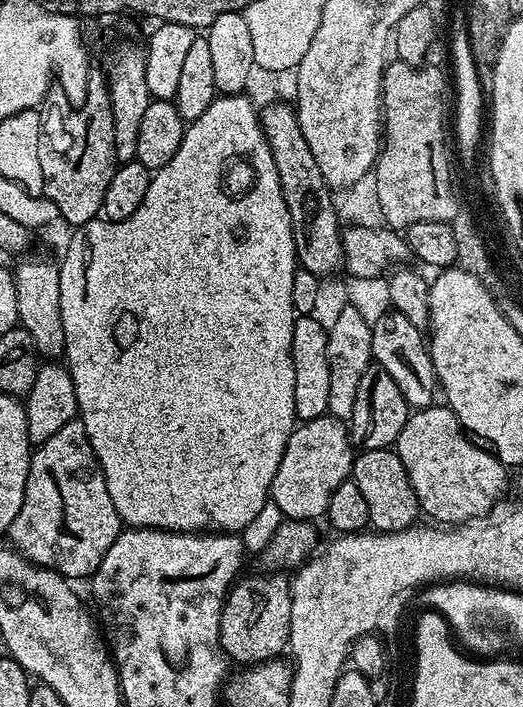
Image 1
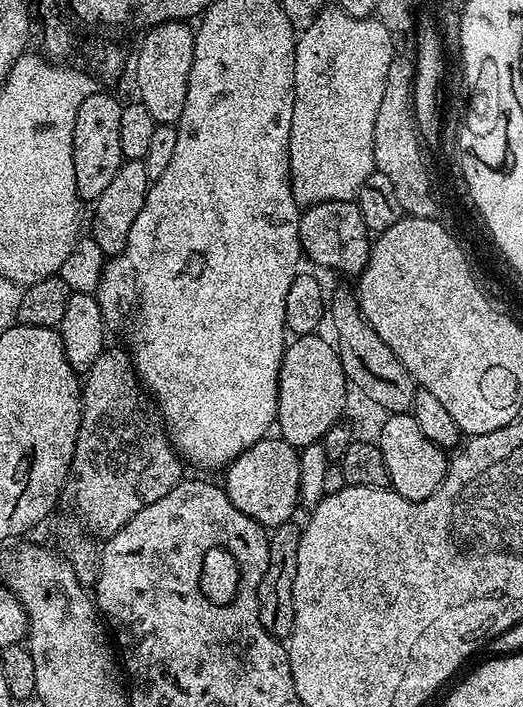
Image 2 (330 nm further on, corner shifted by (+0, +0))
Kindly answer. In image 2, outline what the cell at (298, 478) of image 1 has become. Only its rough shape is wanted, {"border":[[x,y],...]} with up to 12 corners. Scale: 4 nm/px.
{"border":[[259,440],[228,465],[222,487],[263,529],[301,499],[300,454]]}

